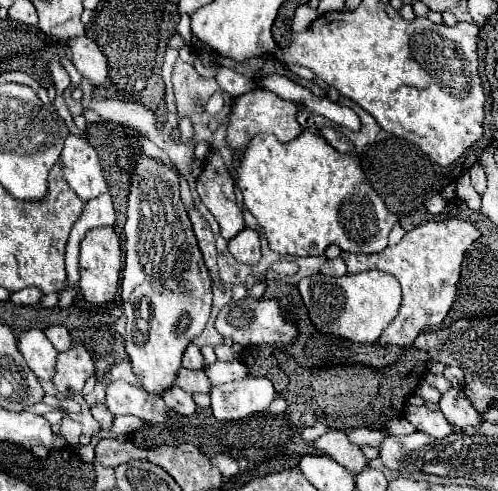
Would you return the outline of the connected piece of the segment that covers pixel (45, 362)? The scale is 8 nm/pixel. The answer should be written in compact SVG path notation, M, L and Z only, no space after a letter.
M39 329L23 331L17 335L17 345L19 345L19 351L25 357L29 369L33 369L35 377L49 381L55 371L57 351L53 349L51 341L45 339L45 333Z

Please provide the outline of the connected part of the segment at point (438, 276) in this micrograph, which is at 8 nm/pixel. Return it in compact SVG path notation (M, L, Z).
M451 217L443 221L425 221L413 227L397 245L389 245L383 253L377 255L361 255L361 253L341 253L343 261L347 263L347 273L361 273L369 269L385 271L393 275L403 289L403 301L399 307L397 317L391 325L381 333L381 345L413 345L415 337L425 331L437 327L449 313L455 295L457 283L461 277L461 265L469 247L481 237L479 229L469 221Z

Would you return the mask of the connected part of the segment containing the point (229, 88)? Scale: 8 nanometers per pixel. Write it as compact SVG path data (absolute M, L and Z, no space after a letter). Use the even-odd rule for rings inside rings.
M221 67L217 73L217 83L221 85L223 91L227 91L232 96L238 97L255 88L255 82L233 69Z

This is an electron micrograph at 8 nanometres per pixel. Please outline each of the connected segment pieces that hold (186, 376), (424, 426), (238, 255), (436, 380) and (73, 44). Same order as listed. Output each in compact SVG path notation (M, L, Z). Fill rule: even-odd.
M181 367L179 377L177 377L177 385L187 393L209 393L211 391L211 381L201 369L189 371L189 369Z
M409 407L407 419L415 425L417 431L423 431L435 439L443 439L453 431L441 411L431 411L427 407Z
M243 227L241 233L237 233L231 241L229 241L229 251L231 255L245 265L253 265L261 259L261 241L259 241L259 233L251 227Z
M425 373L423 375L423 381L425 383L429 383L429 385L433 385L439 393L445 393L449 387L451 387L451 383L443 377L443 375L433 375L433 373Z
M75 37L69 41L69 49L71 63L77 67L77 71L95 85L103 85L107 79L107 59L99 47L89 37Z

